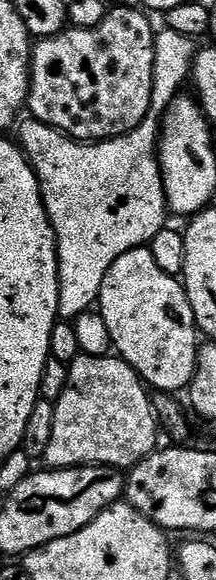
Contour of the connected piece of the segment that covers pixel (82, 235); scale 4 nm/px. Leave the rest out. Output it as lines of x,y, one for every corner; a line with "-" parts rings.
163,28
155,35
155,55
153,56
153,92
151,110
145,121
133,132
104,142
76,142
52,126
38,122
27,116
18,123
17,145
31,162
39,181
39,191
43,197
43,207
51,218
55,243
58,248
58,310
65,320
74,320
90,311
99,299
101,284
109,268
125,252
146,247
168,225
169,211
167,197
163,192
163,177
159,167
159,131
161,115
167,105
180,93
179,85
188,81
197,52
196,43
179,32

